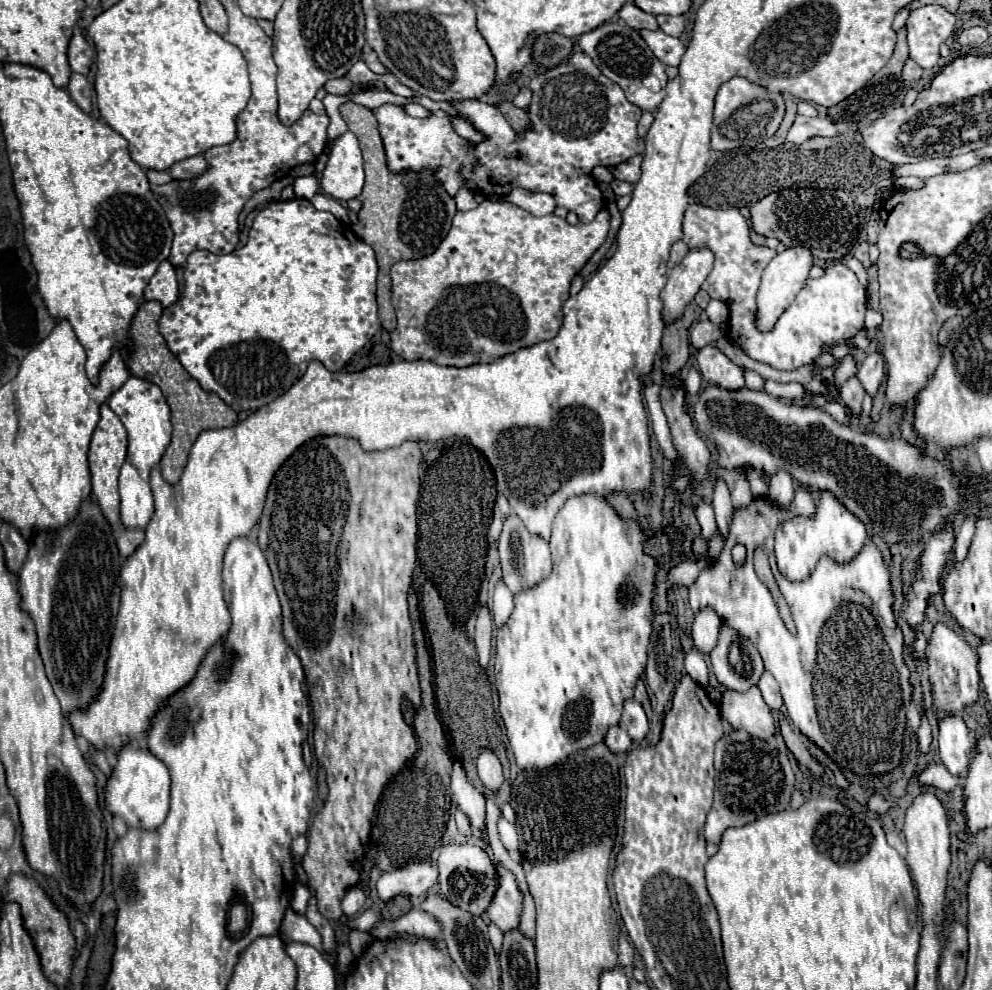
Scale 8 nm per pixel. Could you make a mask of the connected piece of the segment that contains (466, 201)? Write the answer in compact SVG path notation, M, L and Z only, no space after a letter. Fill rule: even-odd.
M462 188L458 194L456 194L456 206L458 206L458 210L472 210L472 208L476 208L478 206L478 202L474 200L474 194L472 192L468 192L466 188Z

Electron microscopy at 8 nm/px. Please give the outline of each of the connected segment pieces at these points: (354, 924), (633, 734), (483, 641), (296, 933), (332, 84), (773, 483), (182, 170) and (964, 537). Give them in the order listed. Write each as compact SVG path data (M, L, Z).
M366 910L366 912L362 912L362 914L356 916L356 918L344 920L344 924L346 924L348 928L358 928L358 930L366 930L366 932L368 932L376 920L380 920L380 914L374 912L374 910Z
M628 700L624 704L620 726L624 726L628 730L628 734L630 734L630 738L634 742L642 742L646 738L646 734L648 734L648 718L646 718L646 712L640 706L640 702Z
M488 604L482 606L482 610L478 612L478 620L476 620L476 648L478 648L478 656L480 656L480 666L486 668L488 666L488 656L490 656L490 638L492 638L492 616L490 616L490 608Z
M288 908L286 916L282 920L280 938L284 942L308 942L308 944L312 944L314 948L318 948L322 952L320 934L316 932L316 928L312 928L312 924L304 916L296 914L292 908Z
M336 78L336 80L328 80L324 88L328 94L350 94L352 86L354 84L348 78Z
M776 472L776 476L770 478L768 498L774 504L778 504L780 508L788 508L792 504L792 500L794 500L794 490L796 490L796 484L788 476L788 472Z
M198 154L198 156L192 156L192 158L172 164L168 172L176 180L186 180L186 178L196 178L200 172L204 172L204 168L208 168L208 164L206 164L204 156Z
M966 516L964 522L962 522L960 532L956 534L956 542L954 542L954 556L956 556L956 560L964 560L964 552L968 550L970 540L974 536L974 522L976 522L976 516Z

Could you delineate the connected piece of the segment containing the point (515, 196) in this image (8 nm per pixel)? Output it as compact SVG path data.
M516 188L506 196L506 200L520 206L520 208L524 208L524 210L528 210L534 216L552 214L552 196L548 196L548 194L528 192L528 190Z

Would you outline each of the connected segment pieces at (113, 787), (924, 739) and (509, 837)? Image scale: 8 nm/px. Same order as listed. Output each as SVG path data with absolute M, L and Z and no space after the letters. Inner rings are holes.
M134 744L122 746L122 750L118 752L118 762L112 768L112 774L108 776L104 788L104 802L108 812L122 818L128 828L158 828L166 820L170 804L168 768L144 748L138 748Z
M922 714L922 724L920 724L920 728L918 728L918 744L920 744L920 750L922 750L922 752L928 752L928 750L930 750L930 742L932 742L930 724L928 724L926 714Z
M500 818L498 820L498 834L500 834L500 840L504 844L504 848L514 856L518 858L520 852L518 852L518 836L516 836L516 826L510 824L506 818Z

